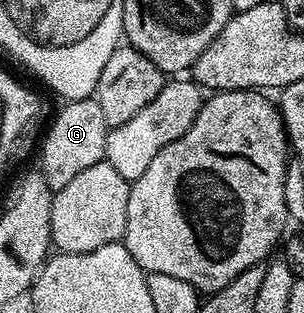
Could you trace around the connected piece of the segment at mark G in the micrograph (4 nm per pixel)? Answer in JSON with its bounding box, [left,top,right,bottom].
[37,98,109,190]

